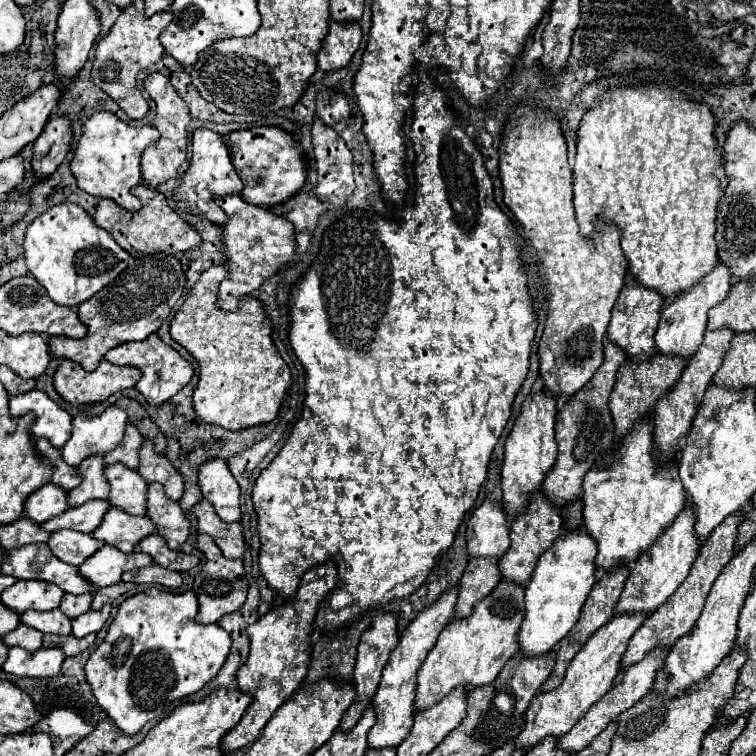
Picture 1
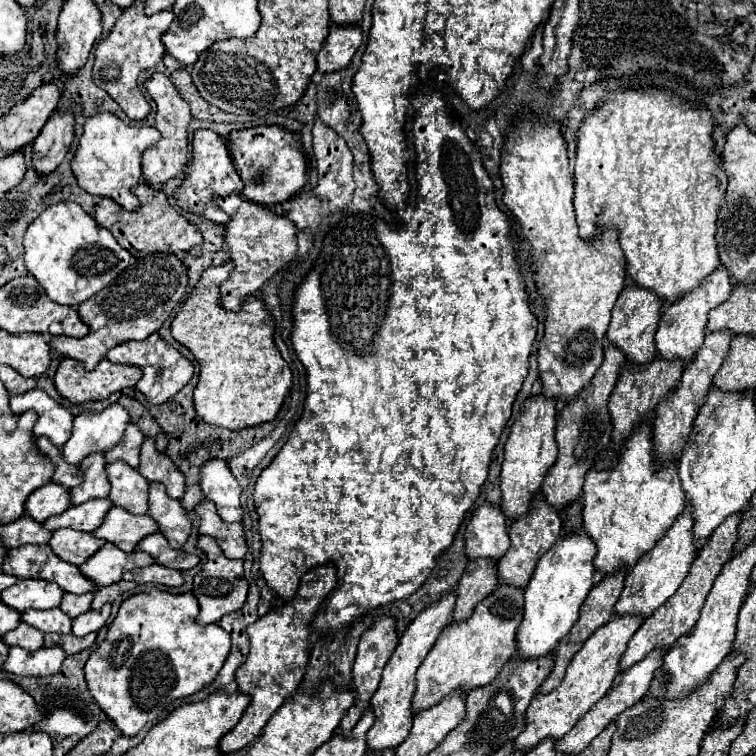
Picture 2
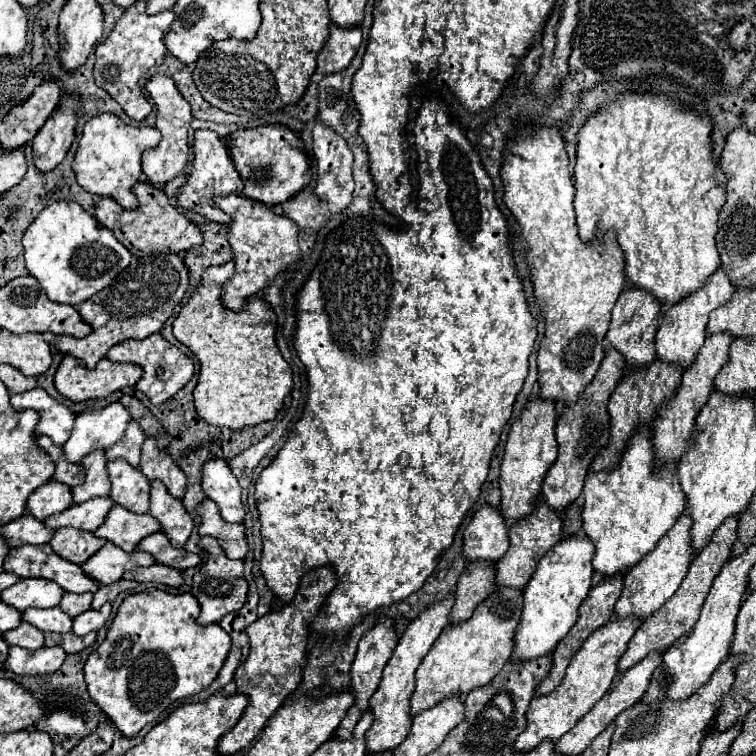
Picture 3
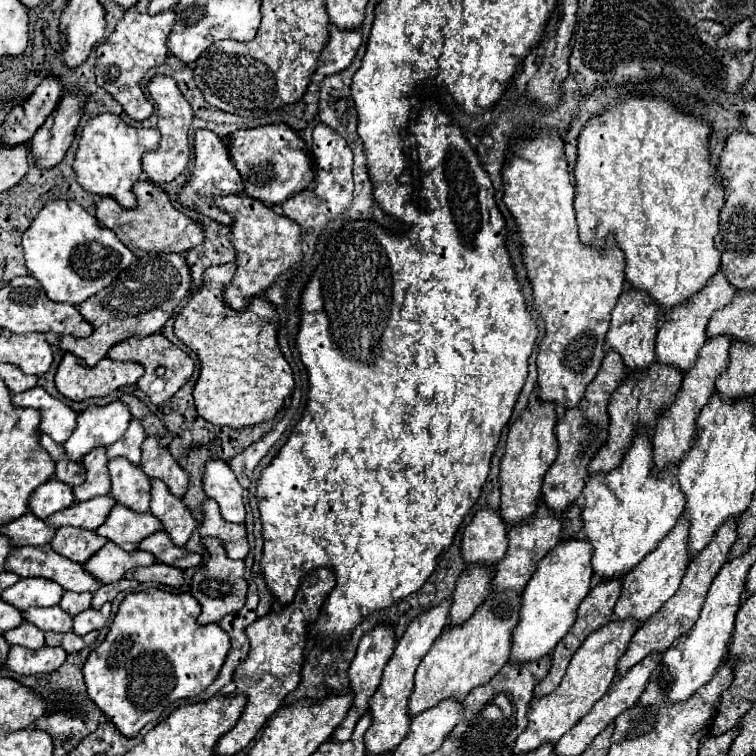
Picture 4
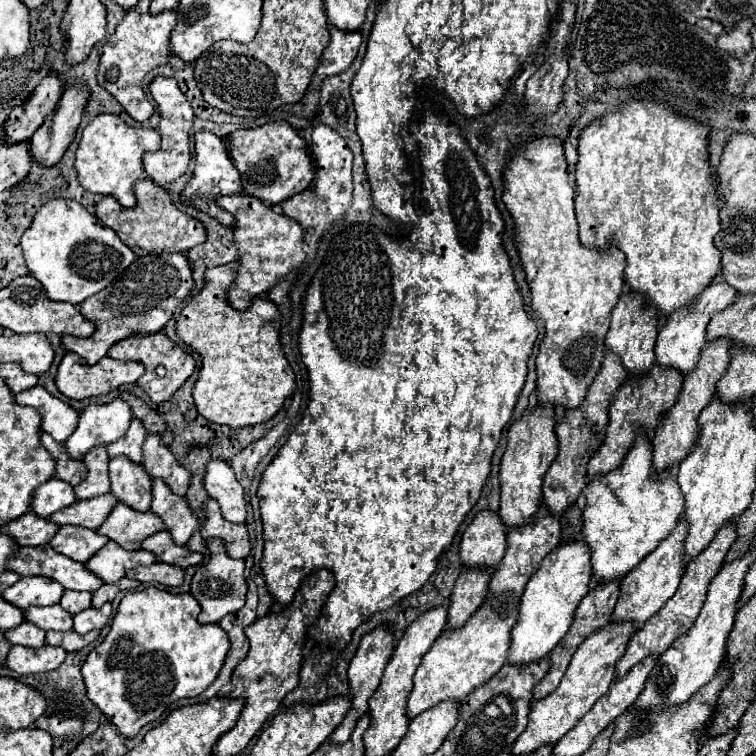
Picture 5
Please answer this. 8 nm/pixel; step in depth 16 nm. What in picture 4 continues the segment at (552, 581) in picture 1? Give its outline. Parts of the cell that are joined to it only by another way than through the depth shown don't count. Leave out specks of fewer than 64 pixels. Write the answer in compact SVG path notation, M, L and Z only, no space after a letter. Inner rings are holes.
M586 540L562 542L542 558L538 570L532 574L530 582L522 592L520 620L512 630L512 648L508 662L526 664L538 660L550 654L554 646L566 636L566 632L574 624L578 604L590 592L590 580L592 580L590 558L592 548Z

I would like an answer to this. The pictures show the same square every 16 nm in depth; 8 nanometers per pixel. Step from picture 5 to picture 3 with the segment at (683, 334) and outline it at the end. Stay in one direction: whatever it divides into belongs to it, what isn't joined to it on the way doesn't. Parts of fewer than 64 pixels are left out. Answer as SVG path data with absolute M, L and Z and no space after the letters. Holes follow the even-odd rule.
M718 268L718 272L714 272L698 292L694 292L684 302L666 310L656 334L656 358L662 362L678 364L682 370L688 370L696 362L698 350L706 340L706 324L708 324L710 312L728 304L728 300L732 300L732 294L734 294L732 284L728 282L724 270Z

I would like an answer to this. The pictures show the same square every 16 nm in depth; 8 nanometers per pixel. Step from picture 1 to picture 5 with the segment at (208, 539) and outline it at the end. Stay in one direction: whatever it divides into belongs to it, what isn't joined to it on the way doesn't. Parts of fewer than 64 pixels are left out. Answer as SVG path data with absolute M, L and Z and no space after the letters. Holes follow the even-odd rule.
M206 540L210 548L210 560L202 564L190 584L190 594L198 600L202 606L202 612L198 616L200 624L214 624L220 622L226 614L238 612L244 606L246 596L246 580L244 580L244 560L234 560L224 550L222 540Z

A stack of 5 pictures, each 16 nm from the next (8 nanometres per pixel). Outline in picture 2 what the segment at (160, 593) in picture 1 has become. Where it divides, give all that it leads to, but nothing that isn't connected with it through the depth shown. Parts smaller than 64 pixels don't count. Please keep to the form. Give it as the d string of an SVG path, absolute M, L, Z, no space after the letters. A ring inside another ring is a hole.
M148 588L144 592L132 594L120 604L118 614L108 628L106 640L90 654L84 666L84 674L92 698L120 728L122 734L136 736L148 722L156 720L160 712L168 708L168 704L200 692L220 672L230 652L230 636L218 624L200 626L196 622L198 612L198 600L192 592L170 594L158 588Z

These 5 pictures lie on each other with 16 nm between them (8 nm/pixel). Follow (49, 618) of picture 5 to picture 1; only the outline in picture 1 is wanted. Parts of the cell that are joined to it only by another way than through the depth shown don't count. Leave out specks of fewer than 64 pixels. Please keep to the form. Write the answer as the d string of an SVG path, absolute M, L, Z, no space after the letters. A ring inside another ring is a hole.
M54 608L50 612L28 610L20 616L20 622L28 624L40 632L52 632L52 634L60 634L60 636L66 636L72 630L72 620L68 616L64 616L64 612L60 612L60 608Z

